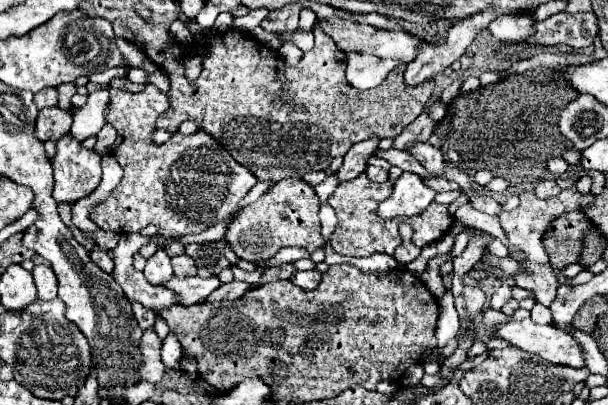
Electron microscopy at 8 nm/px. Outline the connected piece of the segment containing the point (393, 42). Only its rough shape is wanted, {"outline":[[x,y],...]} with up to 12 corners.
{"outline":[[316,17],[366,91],[418,55],[420,37]]}

